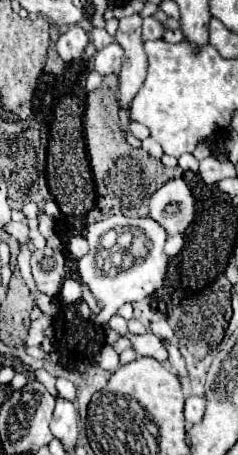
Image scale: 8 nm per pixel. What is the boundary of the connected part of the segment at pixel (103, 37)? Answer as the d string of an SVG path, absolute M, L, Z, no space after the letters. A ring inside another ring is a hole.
M91 29L91 41L93 41L93 45L95 45L97 49L103 49L105 45L113 43L115 39L113 39L105 29Z

